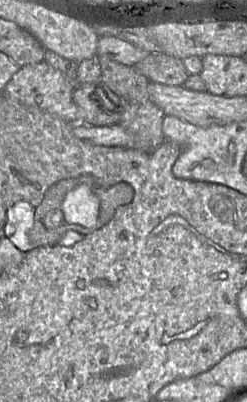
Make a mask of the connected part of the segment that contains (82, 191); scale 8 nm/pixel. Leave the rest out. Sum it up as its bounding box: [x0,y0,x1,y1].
[61,183,100,227]

